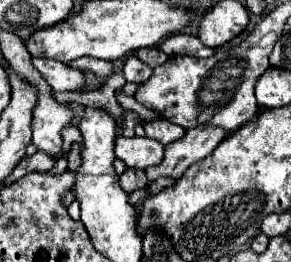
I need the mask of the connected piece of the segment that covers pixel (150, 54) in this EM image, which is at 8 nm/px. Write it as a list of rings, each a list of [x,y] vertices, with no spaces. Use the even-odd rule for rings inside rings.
[[[143,48],[143,50],[137,50],[135,56],[137,56],[139,60],[143,60],[145,64],[149,64],[151,68],[163,64],[163,62],[169,58],[169,56],[167,56],[165,52],[161,52],[159,48]]]

